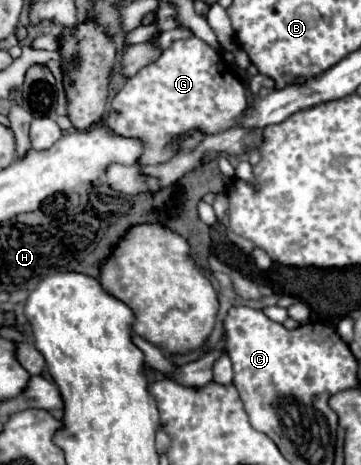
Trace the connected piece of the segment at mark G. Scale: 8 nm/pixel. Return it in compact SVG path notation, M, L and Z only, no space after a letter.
M189 36L183 40L175 40L153 64L145 66L133 78L125 82L125 86L117 92L111 104L111 112L105 118L105 124L121 136L141 138L145 142L145 154L139 164L161 164L173 158L177 152L175 148L167 148L167 142L181 132L191 128L203 128L207 134L217 134L231 128L233 120L245 110L247 106L247 92L243 84L225 68L219 52L207 46L197 36Z

